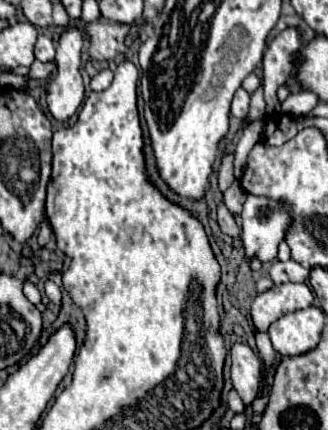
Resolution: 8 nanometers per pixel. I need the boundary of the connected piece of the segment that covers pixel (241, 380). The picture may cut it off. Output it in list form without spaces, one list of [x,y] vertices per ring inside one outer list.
[[[234,344],[230,350],[230,356],[232,356],[234,388],[240,394],[240,398],[244,400],[244,404],[250,406],[260,390],[262,362],[248,344]]]

